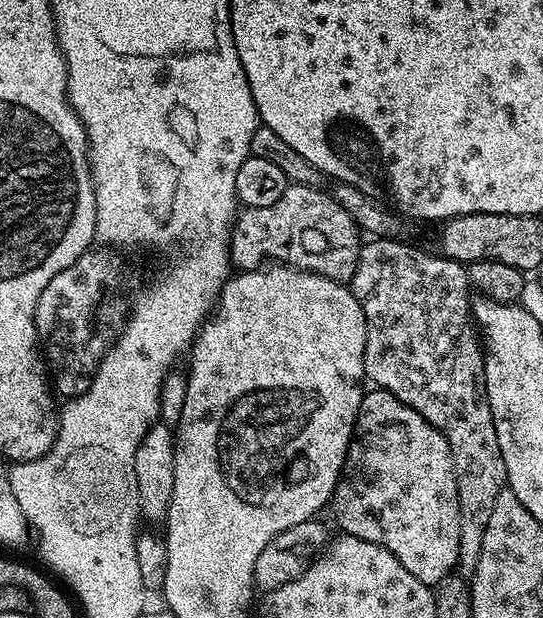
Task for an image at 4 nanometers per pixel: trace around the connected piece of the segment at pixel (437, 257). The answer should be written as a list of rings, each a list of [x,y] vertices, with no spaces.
[[[395,238],[367,241],[360,247],[357,268],[349,283],[367,321],[363,372],[368,383],[380,390],[388,390],[397,396],[397,400],[421,412],[421,416],[425,416],[425,420],[445,436],[455,465],[461,516],[458,569],[470,576],[474,574],[481,556],[481,540],[485,540],[485,524],[489,524],[489,516],[493,516],[493,504],[497,504],[500,492],[507,486],[507,469],[501,456],[501,444],[497,444],[497,428],[487,399],[483,371],[485,350],[471,313],[473,291],[471,281],[467,279],[467,266],[438,252],[426,254]]]

